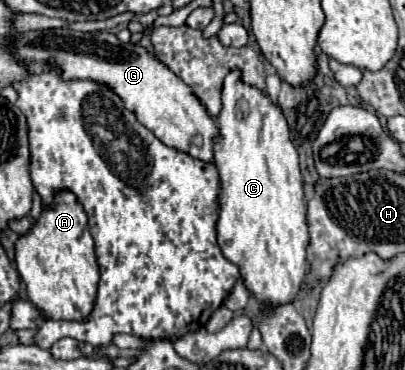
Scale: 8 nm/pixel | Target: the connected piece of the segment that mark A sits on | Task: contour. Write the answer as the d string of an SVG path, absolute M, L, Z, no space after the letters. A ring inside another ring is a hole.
M70 190L54 194L50 206L42 208L28 234L16 240L16 268L28 286L30 300L52 320L84 320L96 298L100 280L88 216Z

